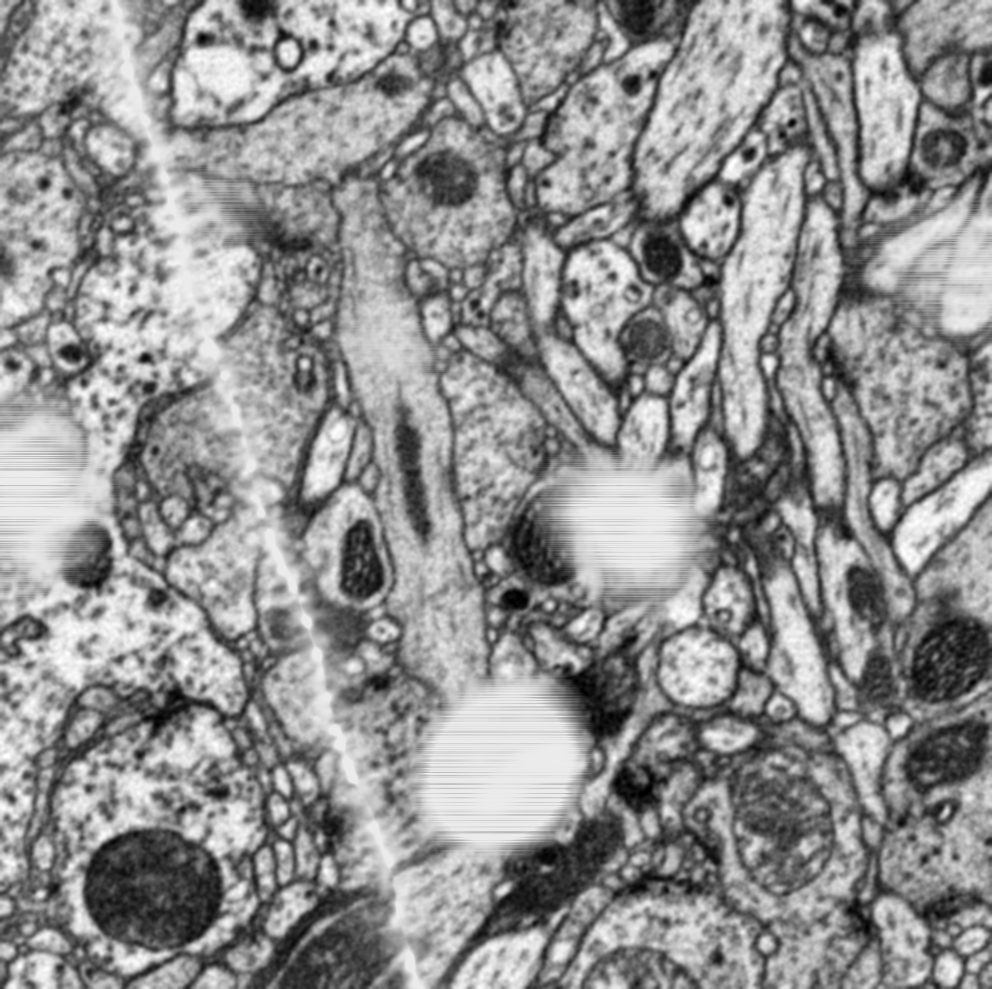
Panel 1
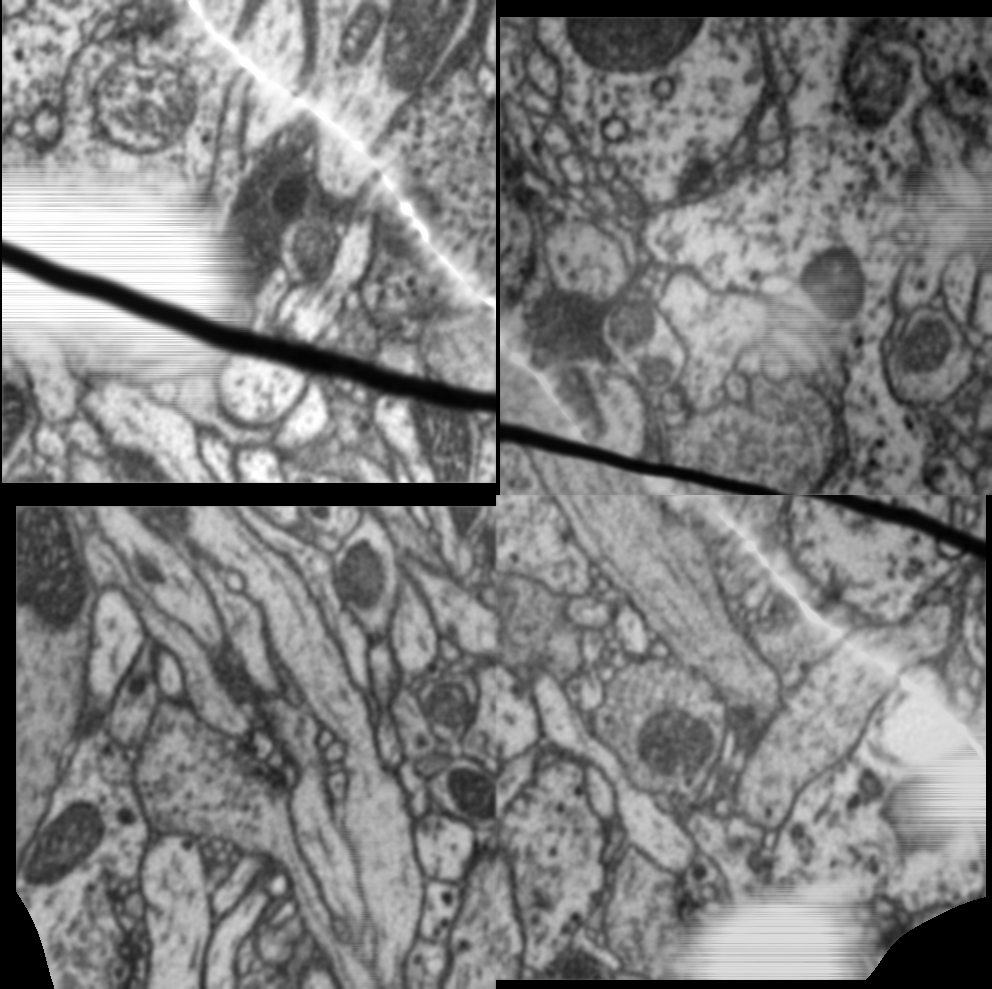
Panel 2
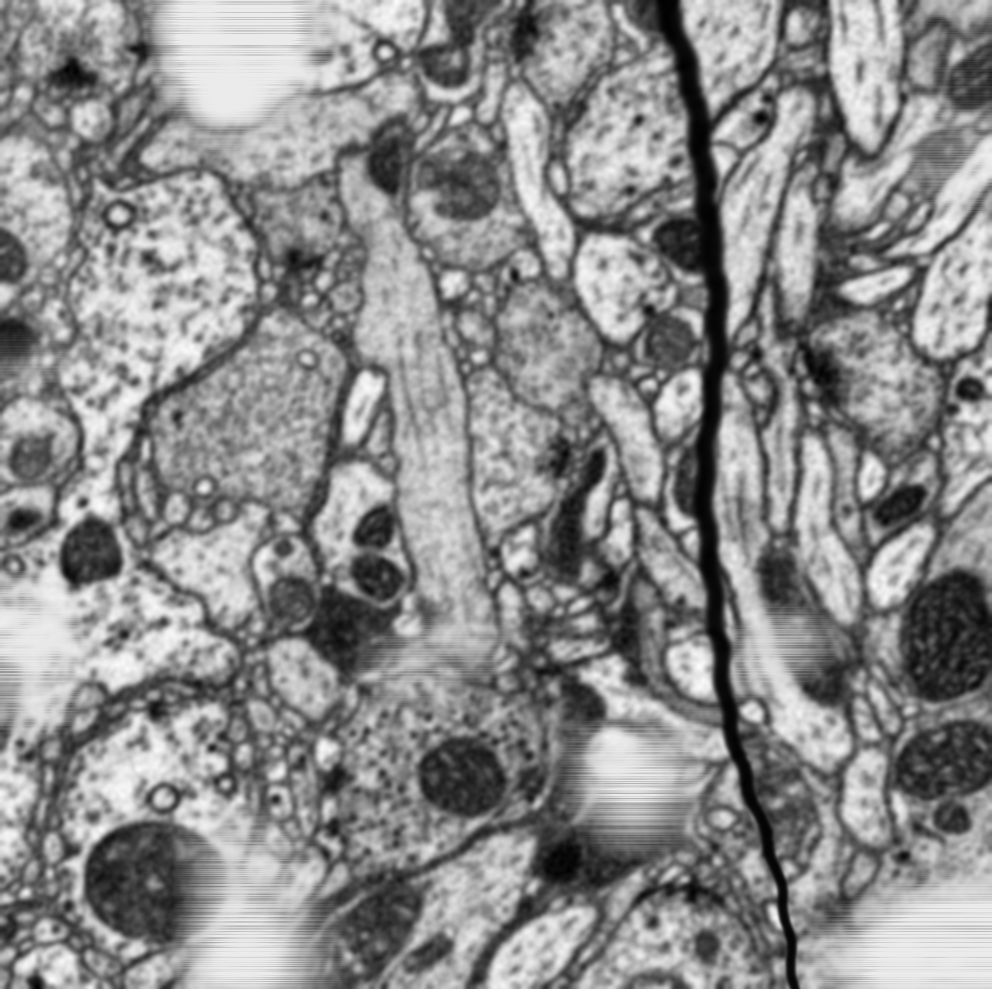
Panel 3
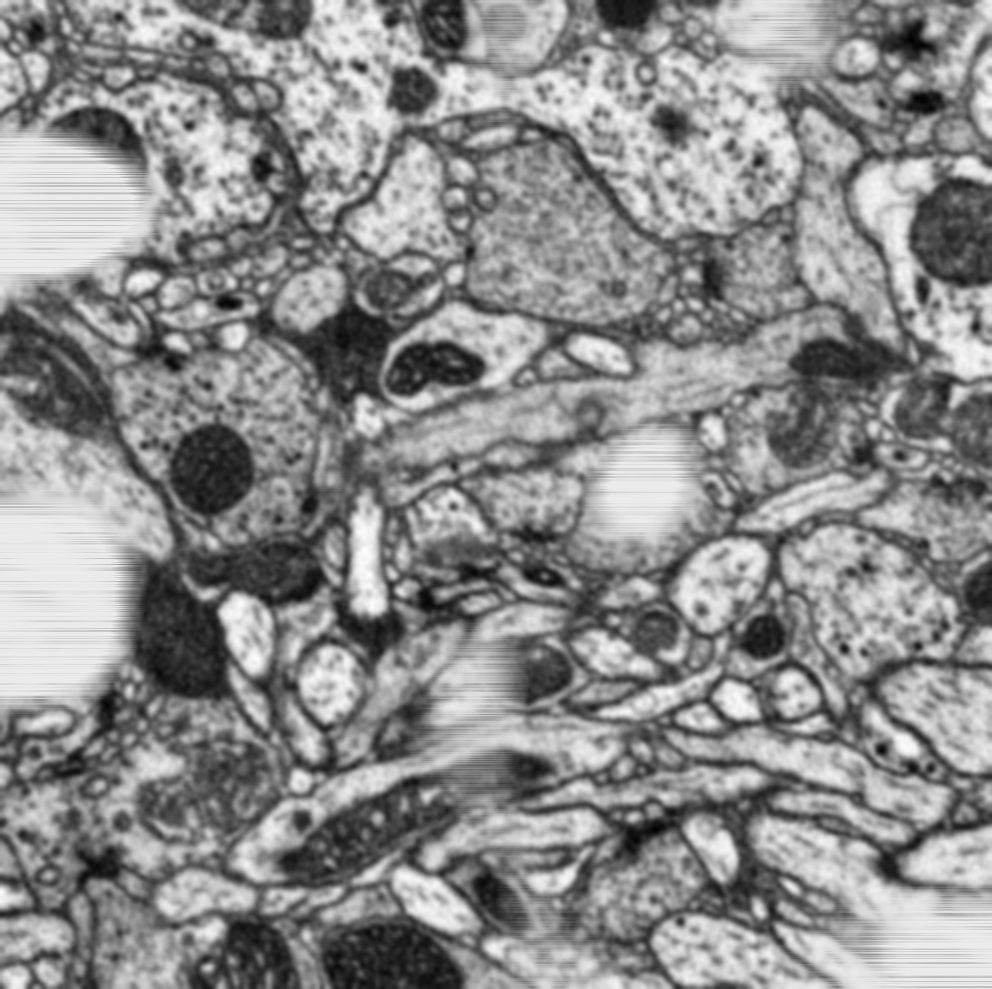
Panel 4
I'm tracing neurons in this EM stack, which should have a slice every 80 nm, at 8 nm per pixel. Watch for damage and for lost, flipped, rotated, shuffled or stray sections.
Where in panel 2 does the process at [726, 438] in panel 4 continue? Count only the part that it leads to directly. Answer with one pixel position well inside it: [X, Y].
[634, 636]

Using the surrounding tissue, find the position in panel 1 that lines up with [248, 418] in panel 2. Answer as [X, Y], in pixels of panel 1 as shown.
[712, 642]

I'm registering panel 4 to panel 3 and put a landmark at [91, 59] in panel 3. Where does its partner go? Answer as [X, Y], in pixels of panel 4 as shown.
[907, 61]

